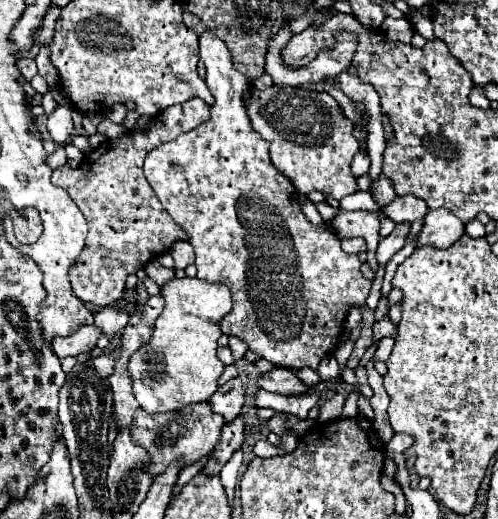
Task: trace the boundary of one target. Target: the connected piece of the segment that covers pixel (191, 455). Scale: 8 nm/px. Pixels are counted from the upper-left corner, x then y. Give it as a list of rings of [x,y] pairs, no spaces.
[[[209,402],[203,404],[191,404],[187,408],[181,408],[179,412],[167,412],[167,414],[149,414],[143,408],[137,408],[133,424],[131,424],[131,438],[135,446],[141,446],[149,452],[149,464],[147,472],[155,478],[167,470],[173,462],[181,460],[183,466],[189,466],[201,458],[205,458],[213,446],[217,444],[223,428],[223,416],[215,414],[211,410]]]

